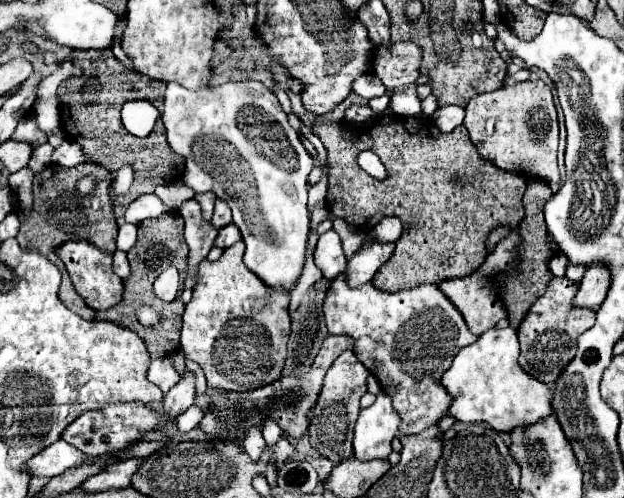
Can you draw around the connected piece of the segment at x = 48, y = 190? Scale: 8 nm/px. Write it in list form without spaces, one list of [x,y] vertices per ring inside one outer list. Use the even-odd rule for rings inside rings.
[[[90,163],[90,165],[78,165],[78,167],[60,167],[60,165],[48,165],[42,173],[34,175],[34,211],[30,213],[30,217],[24,217],[18,211],[18,217],[22,221],[20,231],[18,231],[18,243],[22,249],[36,249],[38,253],[42,253],[48,261],[52,261],[56,267],[60,267],[62,273],[62,285],[60,285],[60,301],[74,311],[76,315],[92,321],[94,319],[94,311],[90,307],[86,307],[86,303],[82,303],[82,297],[78,297],[78,293],[72,287],[72,281],[62,265],[62,261],[56,255],[56,247],[66,243],[68,239],[84,239],[94,243],[98,249],[102,249],[104,253],[114,253],[114,245],[116,245],[116,233],[118,233],[118,225],[116,225],[116,217],[114,217],[114,203],[112,197],[108,195],[108,185],[112,185],[112,173],[106,171],[104,167]],[[84,175],[98,175],[100,183],[104,187],[98,187],[92,195],[82,197],[76,189],[76,183],[80,177]]]

